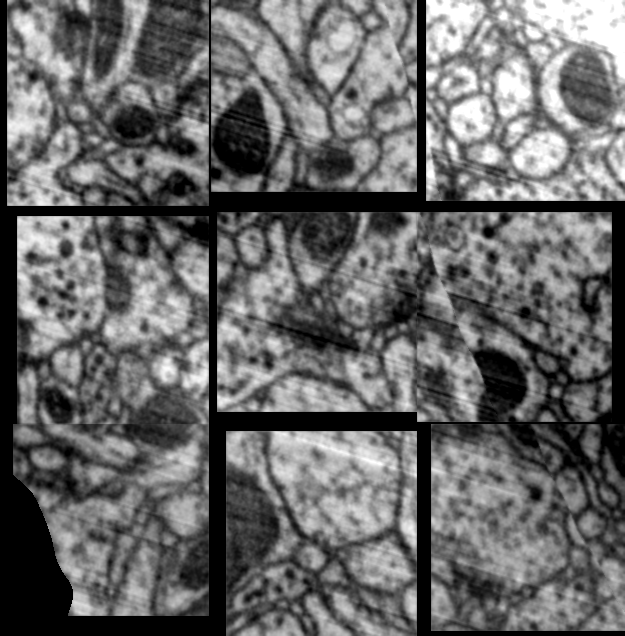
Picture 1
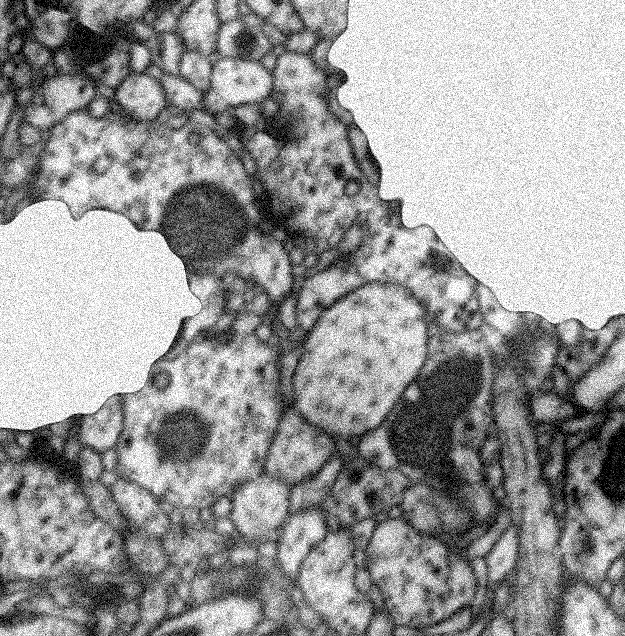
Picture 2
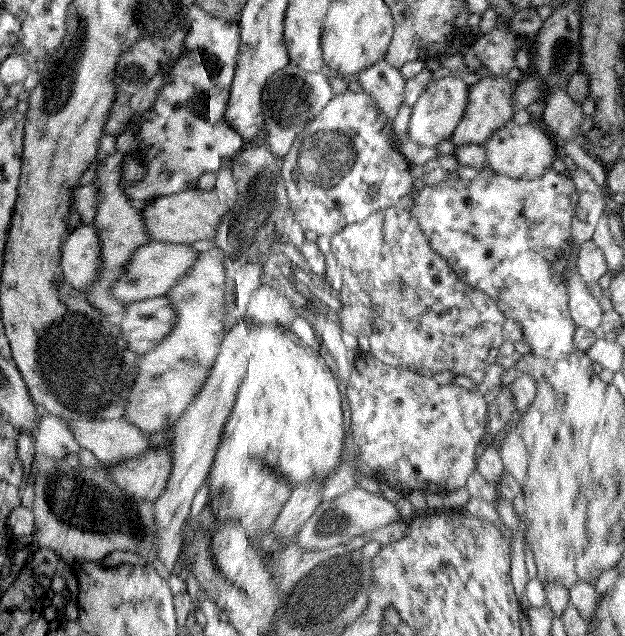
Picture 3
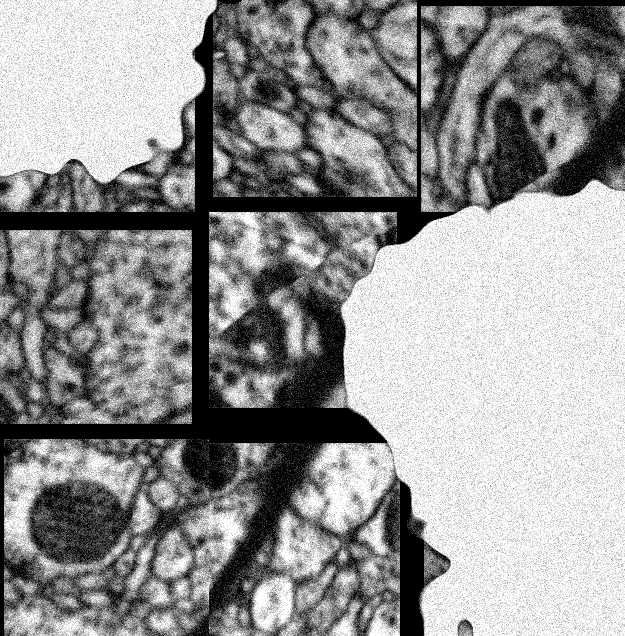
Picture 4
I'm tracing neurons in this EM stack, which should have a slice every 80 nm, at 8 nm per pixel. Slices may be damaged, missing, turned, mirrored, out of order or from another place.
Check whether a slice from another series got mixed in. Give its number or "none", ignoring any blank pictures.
none

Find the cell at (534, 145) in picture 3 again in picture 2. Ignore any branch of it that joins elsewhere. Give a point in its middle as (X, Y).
(140, 95)

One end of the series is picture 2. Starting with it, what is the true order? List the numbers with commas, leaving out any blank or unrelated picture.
2, 4, 1, 3

